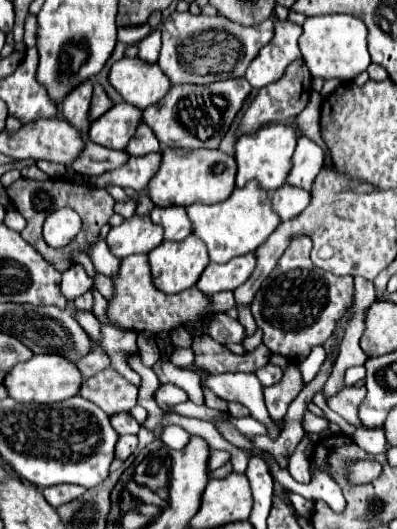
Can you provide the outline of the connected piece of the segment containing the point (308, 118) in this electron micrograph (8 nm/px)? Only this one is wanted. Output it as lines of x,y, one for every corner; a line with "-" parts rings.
312,93
312,95
310,95
310,101
308,101
308,105
306,105
306,109
304,109
300,115
296,115
296,129
298,129
300,135
312,139
314,143
318,143
318,145
324,149
324,165
328,167
328,161
332,161
332,159
330,159
330,151
328,151
326,143
322,141
322,137
320,137
320,127
318,127
320,103
322,103
320,93

